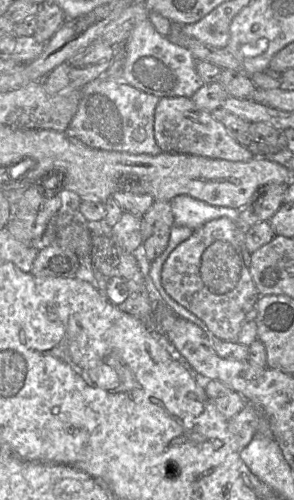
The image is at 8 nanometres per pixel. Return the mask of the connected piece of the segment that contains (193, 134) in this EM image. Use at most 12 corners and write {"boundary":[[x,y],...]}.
{"boundary":[[162,97],[163,152],[246,162],[254,157],[188,97]]}

